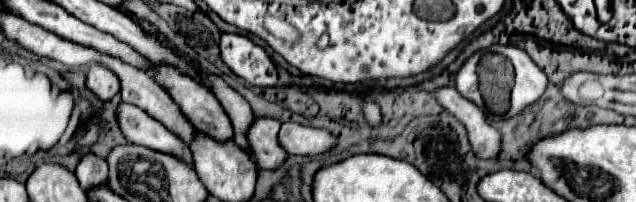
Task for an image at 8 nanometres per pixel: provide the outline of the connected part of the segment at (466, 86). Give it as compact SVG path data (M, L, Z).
M471 57L461 65L461 69L455 75L455 87L459 89L459 93L467 99L471 99L475 105L479 105L481 109L485 109L483 105L483 97L479 93L479 81L475 75L475 69L471 67Z

